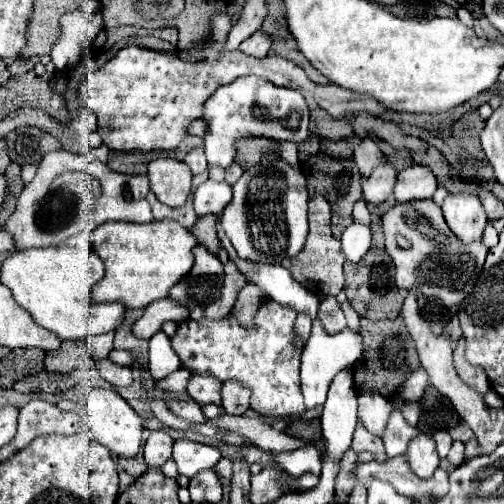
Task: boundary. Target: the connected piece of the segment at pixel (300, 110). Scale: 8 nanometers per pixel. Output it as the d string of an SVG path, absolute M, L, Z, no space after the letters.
M243 76L237 78L231 84L219 86L215 94L205 102L203 106L203 122L207 124L207 130L203 134L203 144L205 144L205 156L209 164L219 164L227 168L235 160L235 144L239 140L247 138L273 138L273 140L289 140L289 142L303 142L309 136L309 108L305 104L305 98L291 90L291 88L277 88L275 84L259 78L259 76Z

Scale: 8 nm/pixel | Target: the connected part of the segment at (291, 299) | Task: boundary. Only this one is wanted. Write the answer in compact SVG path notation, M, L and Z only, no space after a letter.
M219 218L217 221L217 232L222 245L228 252L229 258L236 264L248 282L257 282L257 286L263 292L267 292L269 298L273 298L275 302L281 302L281 304L287 304L287 306L295 308L297 314L305 314L311 320L317 318L319 296L315 296L309 288L299 284L289 274L289 270L285 270L283 266L277 266L277 264L253 266L250 261L248 261L248 264L245 264L245 260L238 258L221 226Z

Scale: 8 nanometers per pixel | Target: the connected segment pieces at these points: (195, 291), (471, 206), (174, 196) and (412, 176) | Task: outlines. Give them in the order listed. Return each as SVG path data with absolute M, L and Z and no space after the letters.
M197 244L193 252L195 264L191 272L169 292L169 298L185 306L189 312L197 306L211 304L211 300L219 296L219 288L223 288L223 264L201 244Z
M449 194L443 202L443 216L451 232L463 242L479 242L487 226L487 214L477 196L471 194Z
M157 158L149 164L147 176L151 178L151 190L159 202L173 208L179 208L187 202L193 174L185 162L173 158Z
M411 166L397 174L397 184L395 184L397 202L433 198L435 190L437 190L437 178L425 166Z

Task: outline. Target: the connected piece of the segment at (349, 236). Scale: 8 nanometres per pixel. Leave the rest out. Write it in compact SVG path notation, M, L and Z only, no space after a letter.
M353 220L351 226L345 228L343 238L341 238L343 252L345 252L347 260L351 260L351 262L359 262L371 248L371 242L373 242L371 226L365 222L359 222L359 220Z

